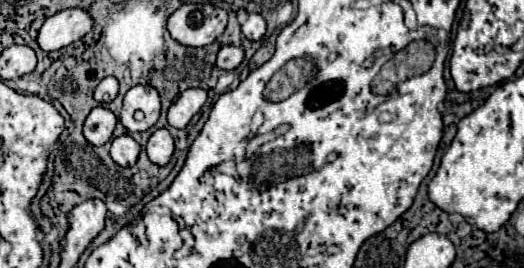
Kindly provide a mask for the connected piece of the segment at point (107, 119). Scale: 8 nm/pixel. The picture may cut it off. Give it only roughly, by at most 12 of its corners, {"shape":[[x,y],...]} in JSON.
{"shape":[[96,106],[86,122],[84,136],[94,146],[112,138],[118,118]]}

